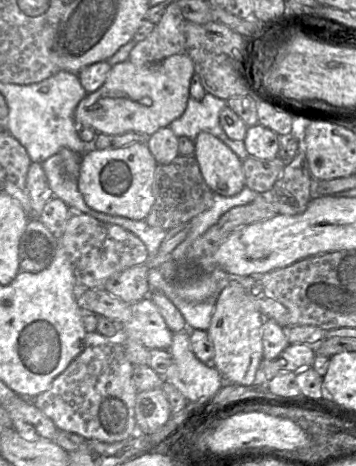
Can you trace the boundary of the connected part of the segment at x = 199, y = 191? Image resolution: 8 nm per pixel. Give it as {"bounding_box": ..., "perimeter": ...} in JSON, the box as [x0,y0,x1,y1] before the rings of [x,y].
{"bounding_box":[145,155,214,230],"perimeter":[[[178,155],[169,164],[157,164],[154,177],[154,203],[145,218],[146,223],[155,228],[169,230],[189,221],[209,209],[214,193],[202,177],[195,156]]]}

